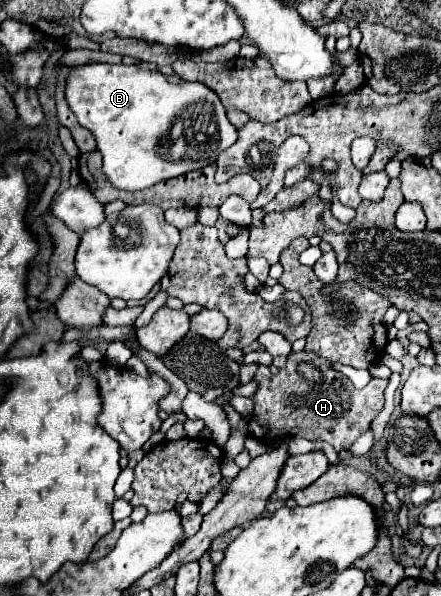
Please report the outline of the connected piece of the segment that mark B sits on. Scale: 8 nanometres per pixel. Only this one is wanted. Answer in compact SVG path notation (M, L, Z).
M86 63L70 69L64 91L66 103L78 123L96 137L98 151L104 159L104 173L110 177L114 187L122 191L148 189L160 181L212 165L218 153L234 145L238 139L236 127L228 121L218 95L206 85L184 81L178 75L164 75L136 65Z

